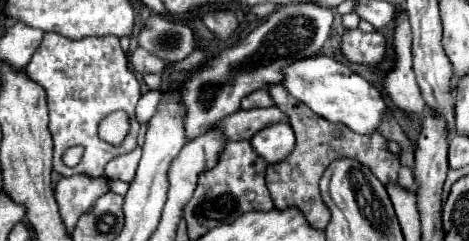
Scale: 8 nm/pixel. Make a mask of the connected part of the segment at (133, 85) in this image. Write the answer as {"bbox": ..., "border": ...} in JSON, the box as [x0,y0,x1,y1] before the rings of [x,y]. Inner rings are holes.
{"bbox":[26,32,140,176],"border":[[[54,32],[44,34],[42,44],[26,68],[26,74],[46,90],[50,132],[54,138],[54,170],[58,174],[72,176],[86,172],[90,176],[102,176],[102,168],[108,160],[136,148],[136,134],[140,124],[134,118],[134,108],[140,98],[140,82],[136,80],[136,74],[130,72],[128,60],[116,36],[86,36],[80,40],[70,40]],[[116,110],[124,110],[130,116],[130,134],[118,148],[106,144],[98,136],[100,120]],[[70,146],[84,148],[84,156],[74,168],[68,168],[62,162],[62,154]]]}

